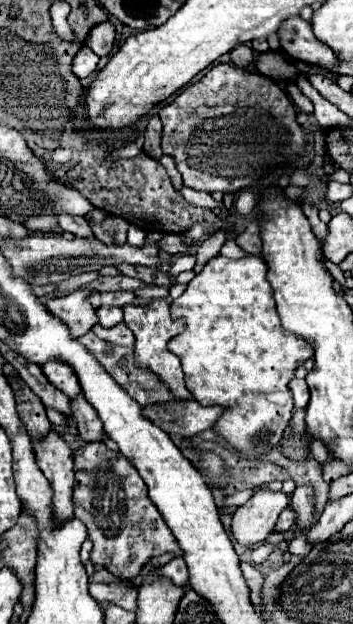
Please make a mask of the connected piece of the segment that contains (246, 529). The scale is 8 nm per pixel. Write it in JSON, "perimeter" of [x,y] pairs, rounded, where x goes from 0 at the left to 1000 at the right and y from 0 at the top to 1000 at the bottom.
{"perimeter":[[[728,785],[700,808],[660,824],[654,853],[677,872],[722,875],[779,849],[790,824],[819,811],[819,795],[802,785]]]}

